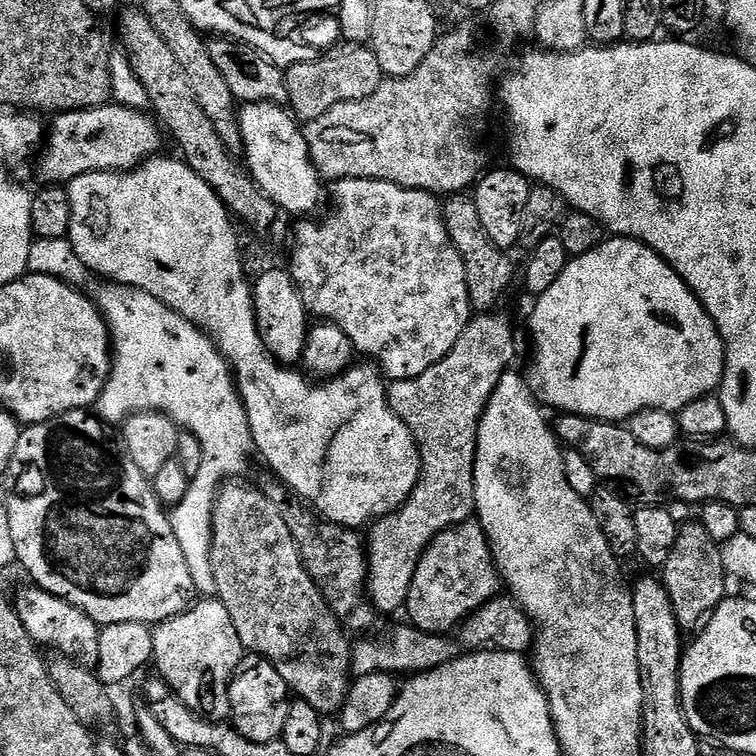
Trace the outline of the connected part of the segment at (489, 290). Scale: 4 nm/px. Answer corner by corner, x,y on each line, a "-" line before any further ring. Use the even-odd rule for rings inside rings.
448,194
443,197
442,207
446,230
450,234
450,242
458,250
458,254
464,263
466,278
468,279
468,293
473,309
480,314
488,314
492,308
508,292
512,279
517,279
518,268
512,265
511,255
506,254
505,249
494,246
490,242
490,234
482,226
482,217
478,214
478,206
475,199
468,194

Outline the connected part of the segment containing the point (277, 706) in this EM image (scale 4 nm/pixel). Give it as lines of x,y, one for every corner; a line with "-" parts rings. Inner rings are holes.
255,654
245,655
244,659
232,675
232,685
228,688
230,694
230,723
250,742
265,744
280,740
284,735
286,714
290,703
290,689
288,683
274,670
274,666
264,656

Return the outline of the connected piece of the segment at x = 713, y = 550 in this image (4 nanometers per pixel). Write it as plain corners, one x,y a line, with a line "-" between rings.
702,523
680,525
678,538
674,538
674,550
670,550
670,558
666,558
664,563
662,579
670,596
670,606
674,610
676,621
684,630
699,629
705,619
726,599
727,592
724,591
727,590
729,581
722,566
720,544
706,532

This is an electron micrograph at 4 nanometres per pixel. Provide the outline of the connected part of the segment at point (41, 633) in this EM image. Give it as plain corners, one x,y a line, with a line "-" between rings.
27,586
14,596
14,604
20,613
20,620
26,626
30,638
41,649
53,648
53,653
75,660
81,666
95,665
98,658
98,638
101,625
70,602
35,586

